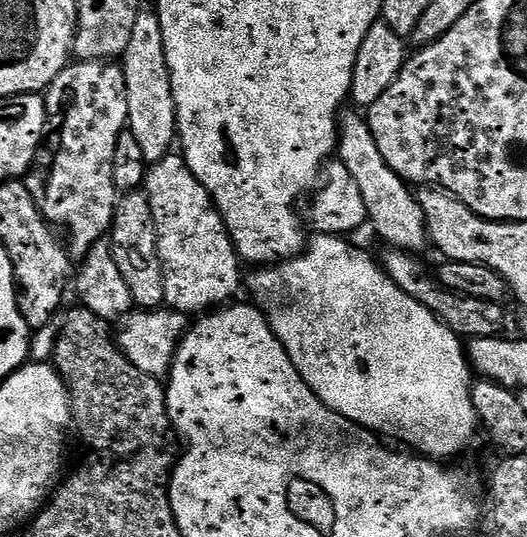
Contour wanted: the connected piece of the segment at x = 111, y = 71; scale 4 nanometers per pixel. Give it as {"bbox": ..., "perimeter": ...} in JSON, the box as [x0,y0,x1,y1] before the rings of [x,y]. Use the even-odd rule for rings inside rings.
{"bbox":[37,60,128,257],"perimeter":[[[84,60],[67,64],[44,93],[47,113],[66,112],[58,120],[58,149],[50,164],[50,177],[46,180],[46,193],[37,197],[40,214],[55,229],[66,231],[71,257],[89,254],[92,246],[109,233],[114,222],[114,207],[120,193],[112,182],[112,158],[116,154],[116,141],[128,128],[128,86],[124,82],[121,63],[105,60]]]}

